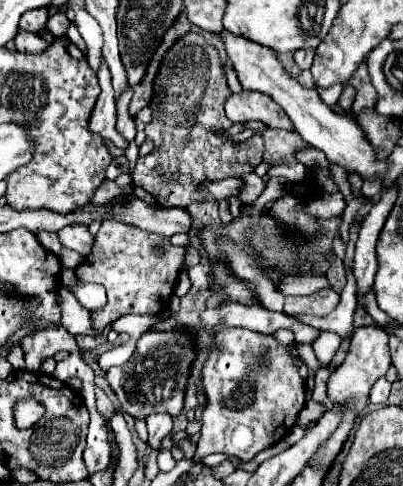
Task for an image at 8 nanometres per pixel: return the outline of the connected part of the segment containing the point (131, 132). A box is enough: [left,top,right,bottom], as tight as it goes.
[117,89,137,141]

